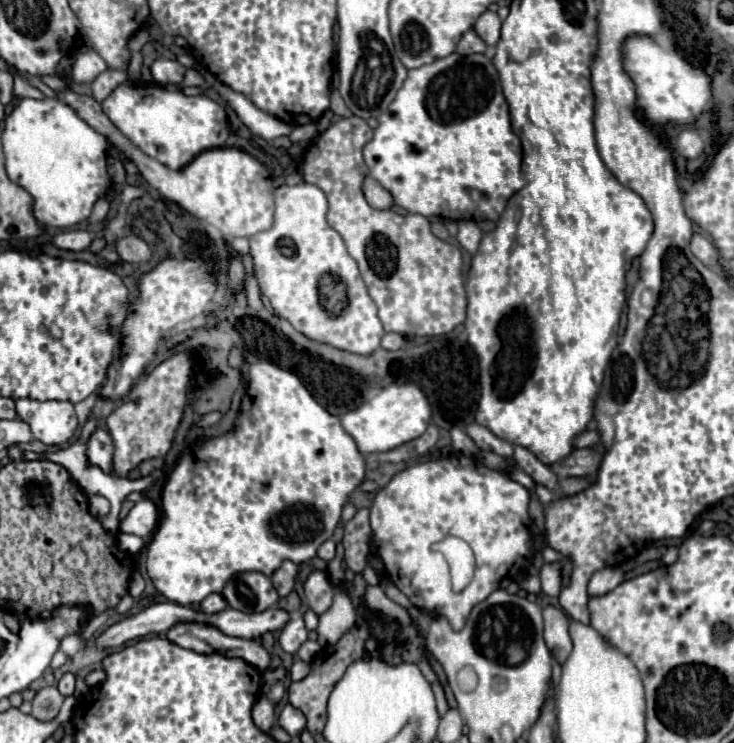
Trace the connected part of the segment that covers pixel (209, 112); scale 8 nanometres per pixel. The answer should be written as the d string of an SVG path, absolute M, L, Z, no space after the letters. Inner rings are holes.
M120 84L104 102L102 102L102 110L104 114L112 120L112 124L126 136L130 138L144 154L156 158L158 162L166 164L172 170L178 170L186 164L190 164L190 160L210 148L222 148L226 146L228 140L228 120L226 120L226 112L224 108L214 102L208 96L184 96L180 90L164 90L158 88L156 84L136 84L134 88Z

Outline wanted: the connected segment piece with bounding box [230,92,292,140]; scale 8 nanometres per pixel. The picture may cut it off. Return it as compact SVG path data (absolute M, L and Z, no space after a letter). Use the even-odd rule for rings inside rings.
M232 92L232 102L230 104L232 104L234 112L238 114L238 118L242 120L242 124L252 134L256 134L256 136L260 136L264 140L274 140L278 136L288 136L292 132L292 128L286 122L258 110L244 94Z

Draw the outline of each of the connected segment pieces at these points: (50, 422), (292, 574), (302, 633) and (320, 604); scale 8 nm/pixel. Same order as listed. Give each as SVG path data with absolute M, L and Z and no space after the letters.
M20 398L16 400L16 412L20 420L30 424L32 436L48 446L64 448L74 442L74 436L80 432L80 420L70 402L38 402L32 398Z
M290 560L282 562L282 566L272 574L272 584L274 588L278 590L278 594L284 598L292 592L294 588L294 582L296 582L296 572L298 572L298 566Z
M294 616L290 622L286 622L286 626L280 632L278 644L284 652L288 654L296 654L298 648L308 640L308 630L304 626L302 616Z
M312 570L304 582L304 594L306 594L306 602L308 606L320 616L322 612L326 612L334 600L334 594L324 596L328 590L332 590L330 578L326 572L322 570Z

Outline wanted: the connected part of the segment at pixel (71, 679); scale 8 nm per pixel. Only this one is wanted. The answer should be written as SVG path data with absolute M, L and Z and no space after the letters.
M66 672L66 674L60 678L60 684L58 684L60 694L62 694L62 696L72 696L72 694L74 694L74 684L76 684L76 674Z

